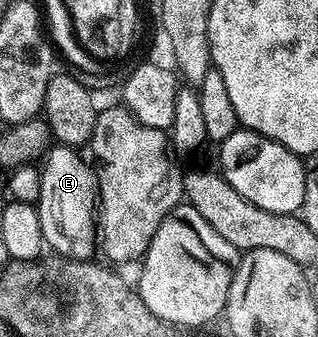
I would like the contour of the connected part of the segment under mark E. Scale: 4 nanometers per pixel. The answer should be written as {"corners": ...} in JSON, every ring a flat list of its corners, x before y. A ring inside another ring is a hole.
{"corners":[[53,146,48,149,42,160,40,177,42,190,36,201,38,218,42,222,44,243,57,256,69,256,72,260,87,260,98,248,98,185,95,167,87,159,79,156,72,146]]}

